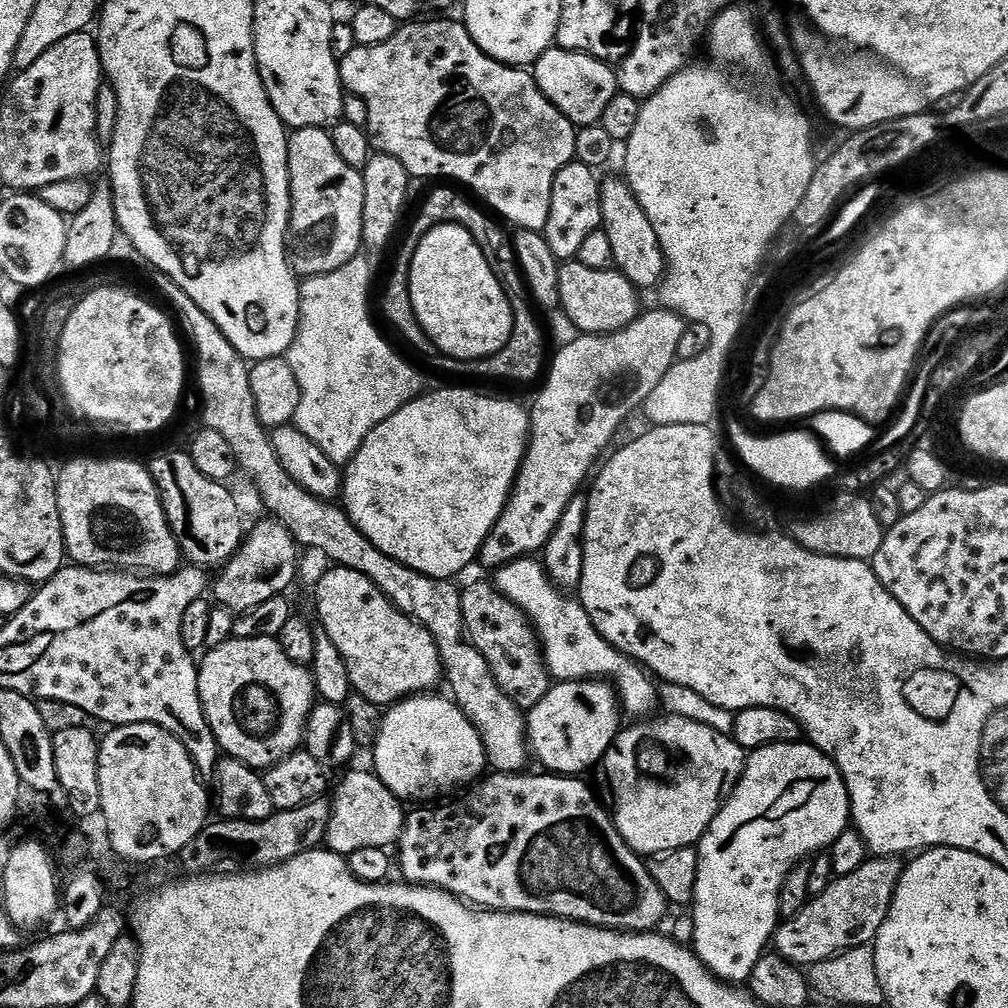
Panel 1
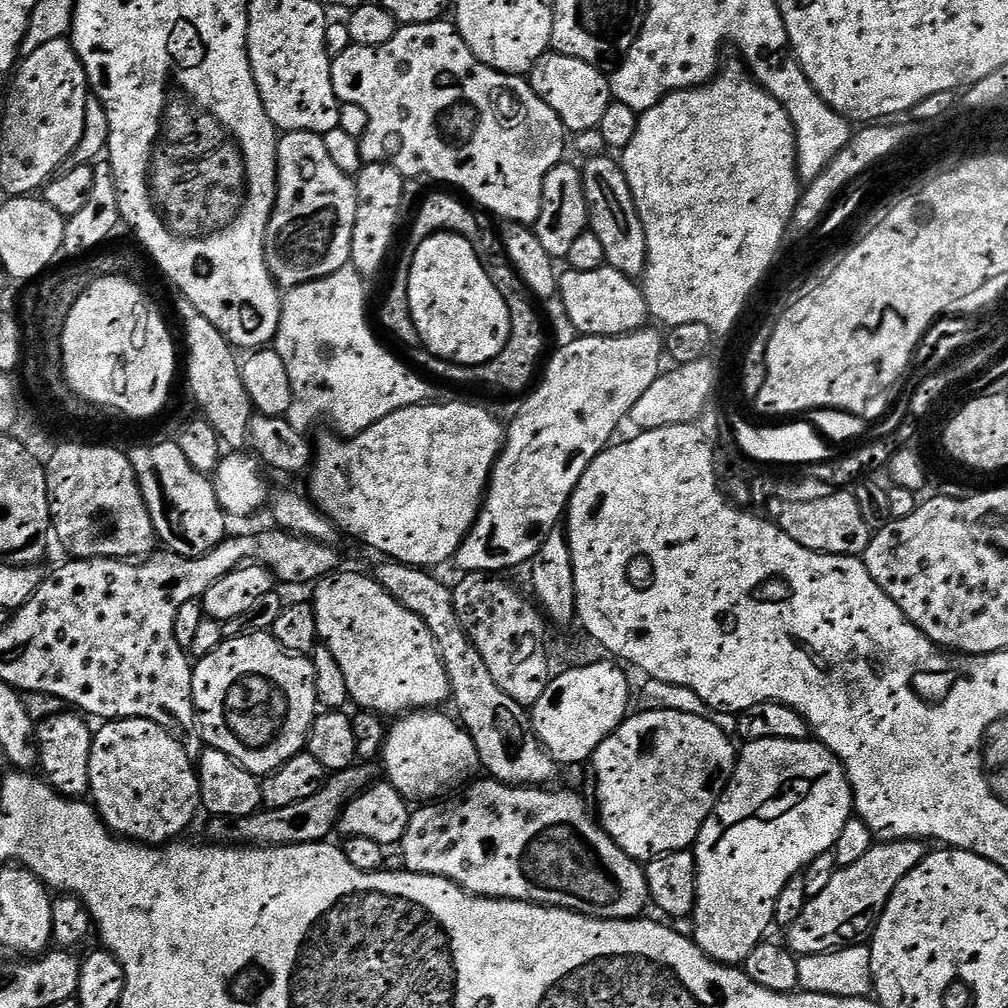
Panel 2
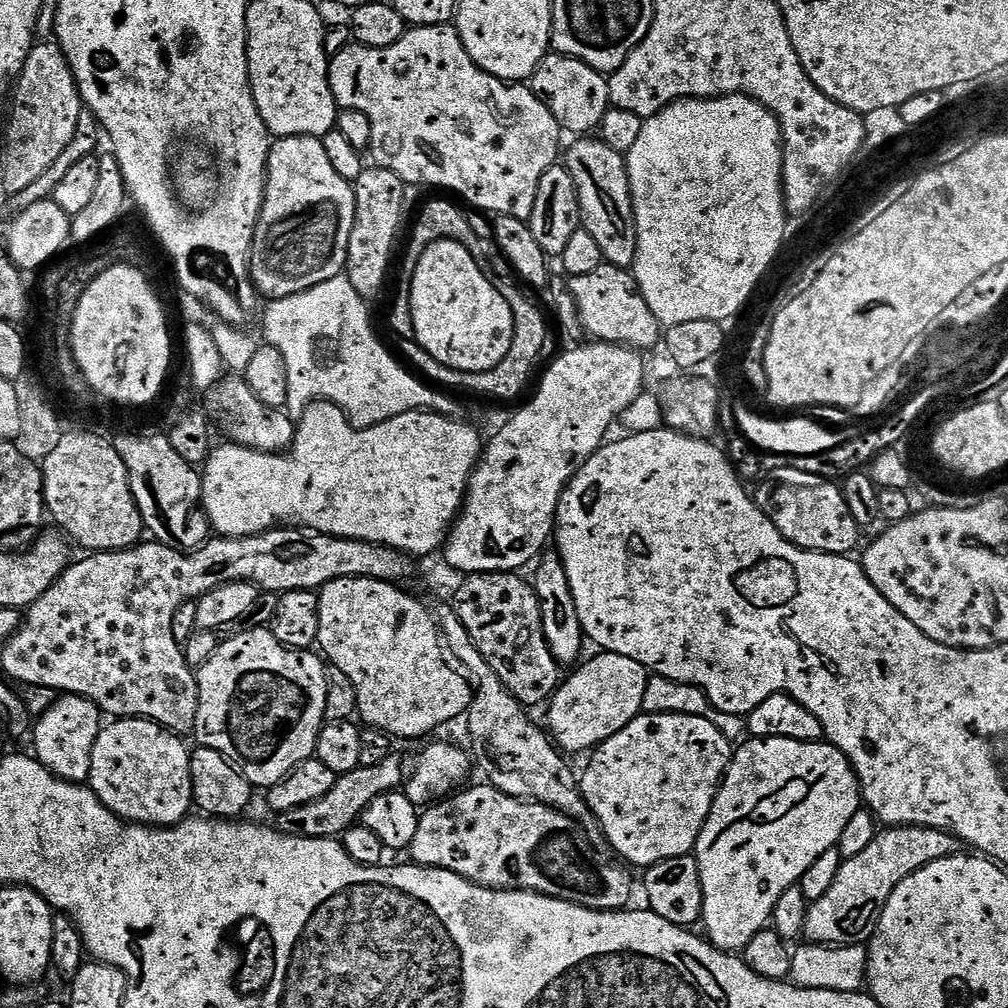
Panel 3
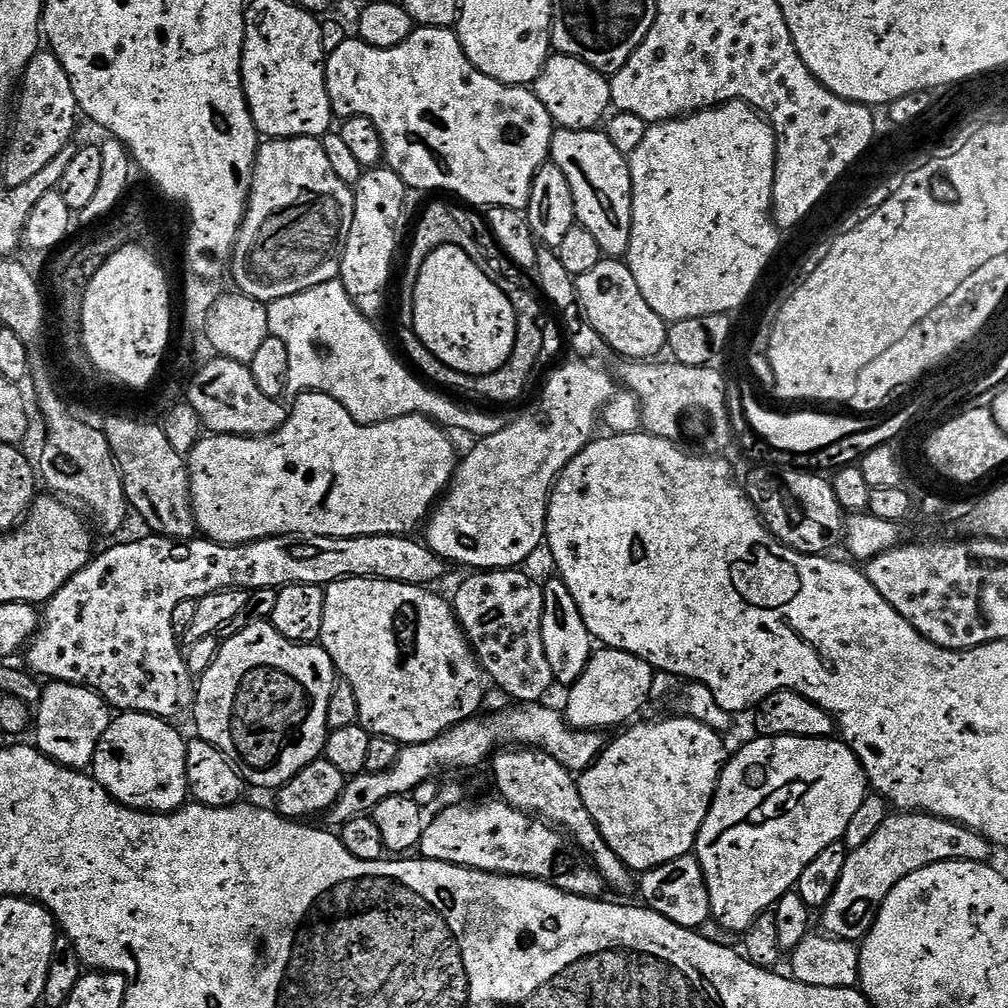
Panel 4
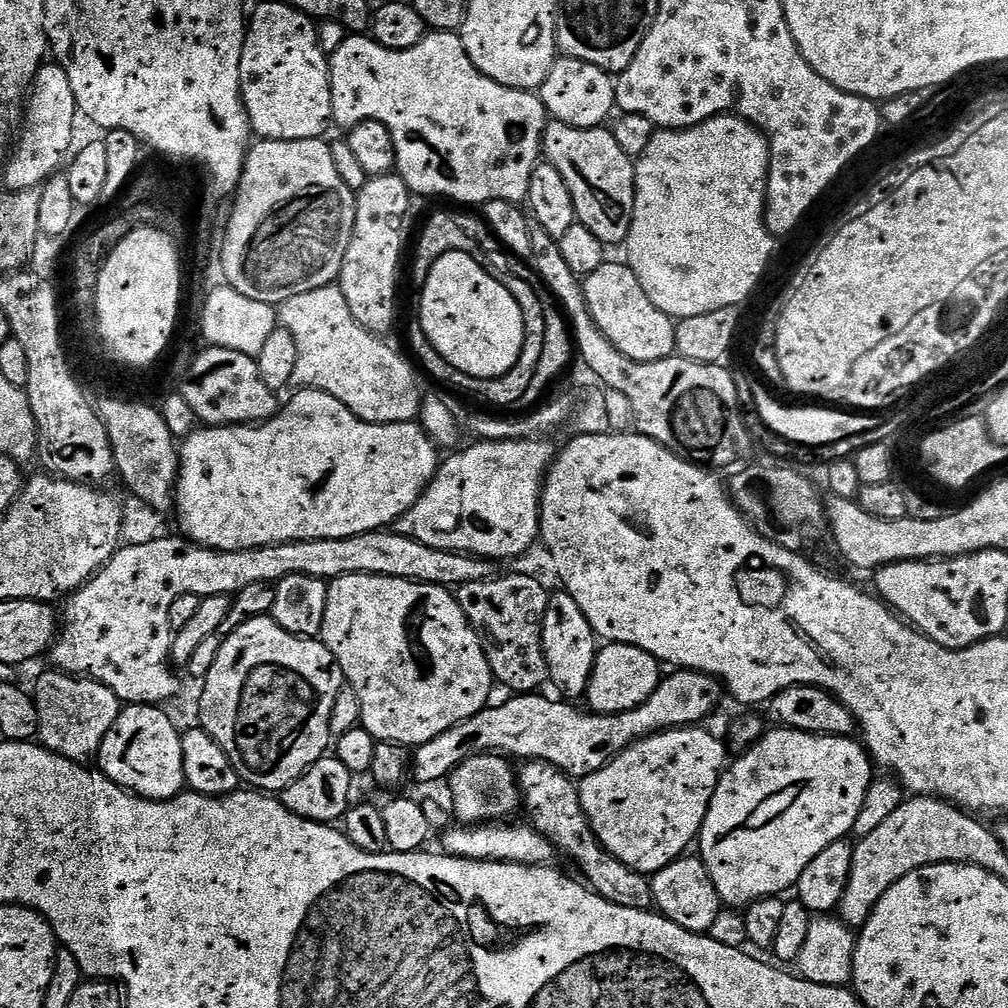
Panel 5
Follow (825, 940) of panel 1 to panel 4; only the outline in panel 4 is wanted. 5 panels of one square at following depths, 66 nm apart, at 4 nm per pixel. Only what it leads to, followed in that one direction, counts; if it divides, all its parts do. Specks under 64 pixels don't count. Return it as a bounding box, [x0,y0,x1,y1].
[822,810,993,941]

